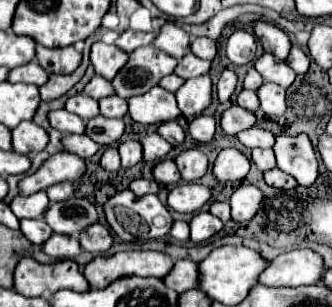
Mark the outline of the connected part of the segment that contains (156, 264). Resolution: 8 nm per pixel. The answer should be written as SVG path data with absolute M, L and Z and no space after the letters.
M123 251L111 257L95 257L85 265L83 275L95 289L103 289L121 277L159 277L171 273L173 259L159 251Z

